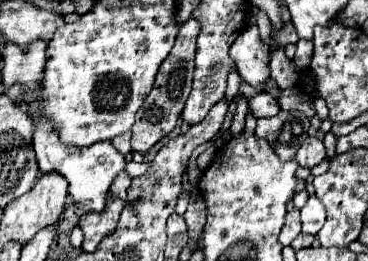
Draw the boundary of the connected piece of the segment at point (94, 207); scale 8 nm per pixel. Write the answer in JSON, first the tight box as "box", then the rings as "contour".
{"box":[31,115,125,213],"contour":[[[31,115],[35,123],[33,131],[33,149],[39,161],[41,171],[59,171],[69,181],[69,195],[75,201],[75,207],[83,213],[101,213],[105,209],[105,201],[109,195],[109,187],[113,179],[125,169],[125,157],[111,145],[111,141],[101,141],[91,147],[73,147],[65,145],[37,119],[37,115]]]}

